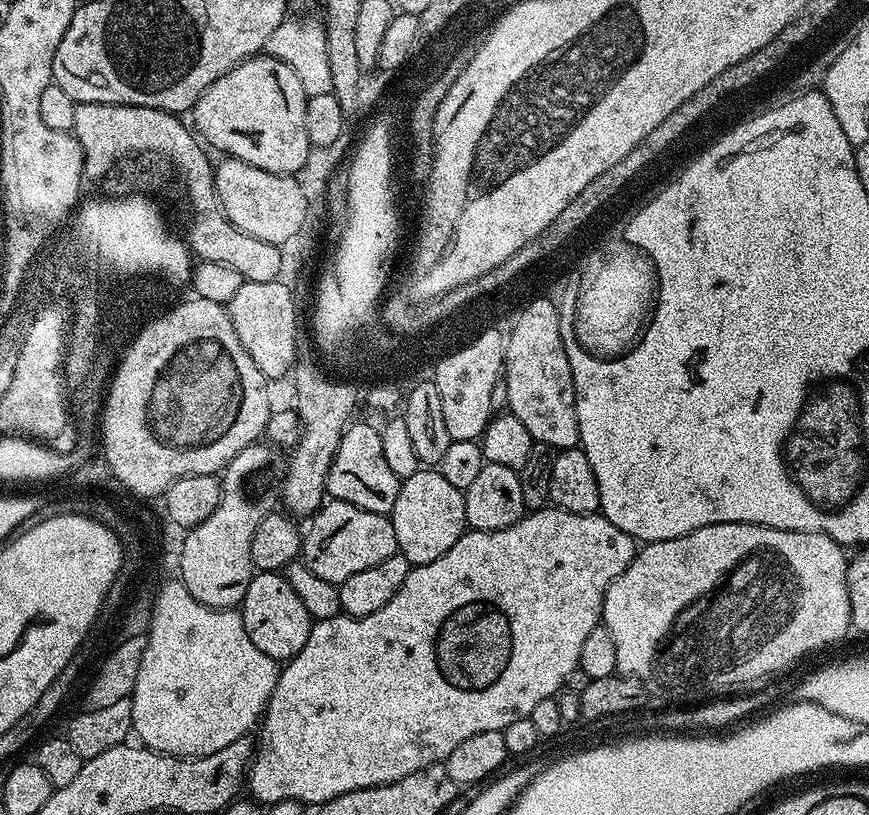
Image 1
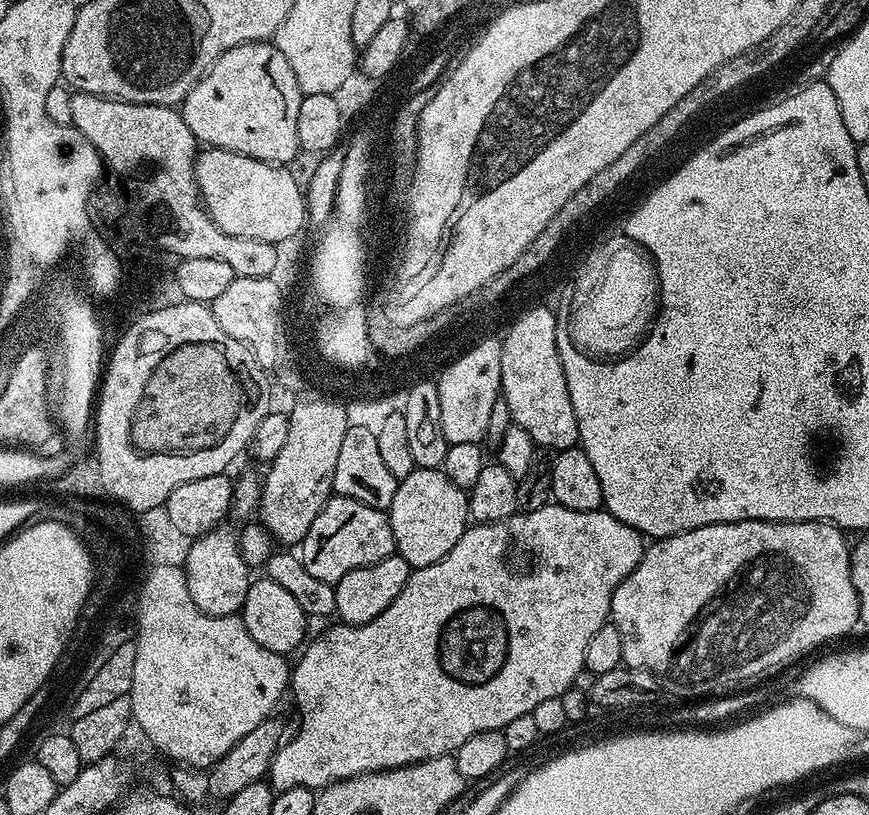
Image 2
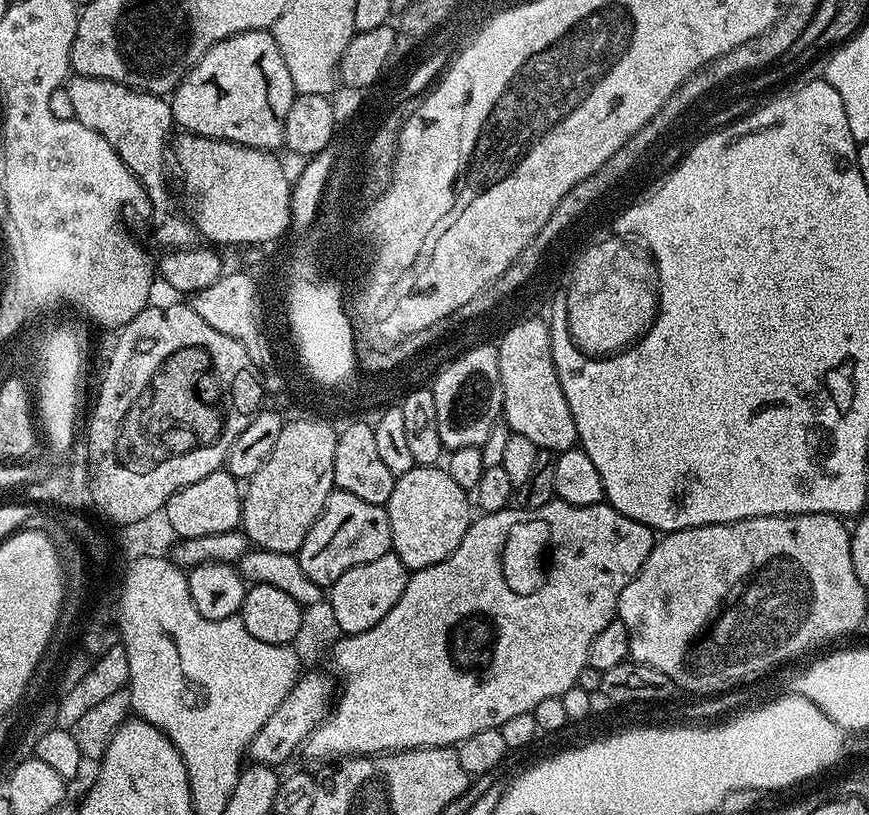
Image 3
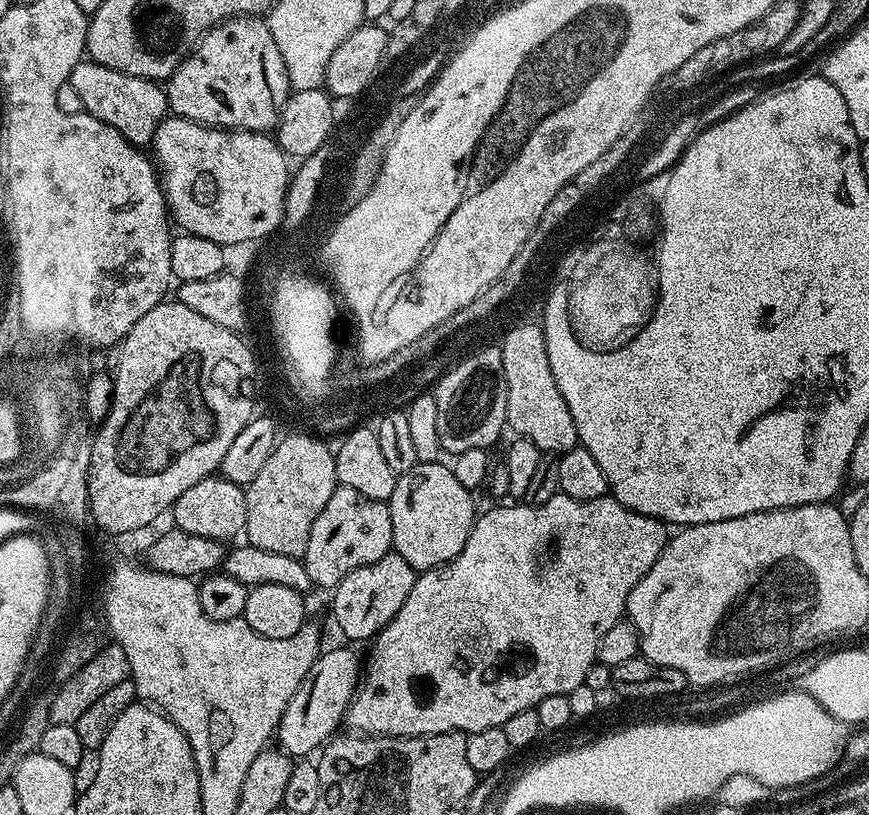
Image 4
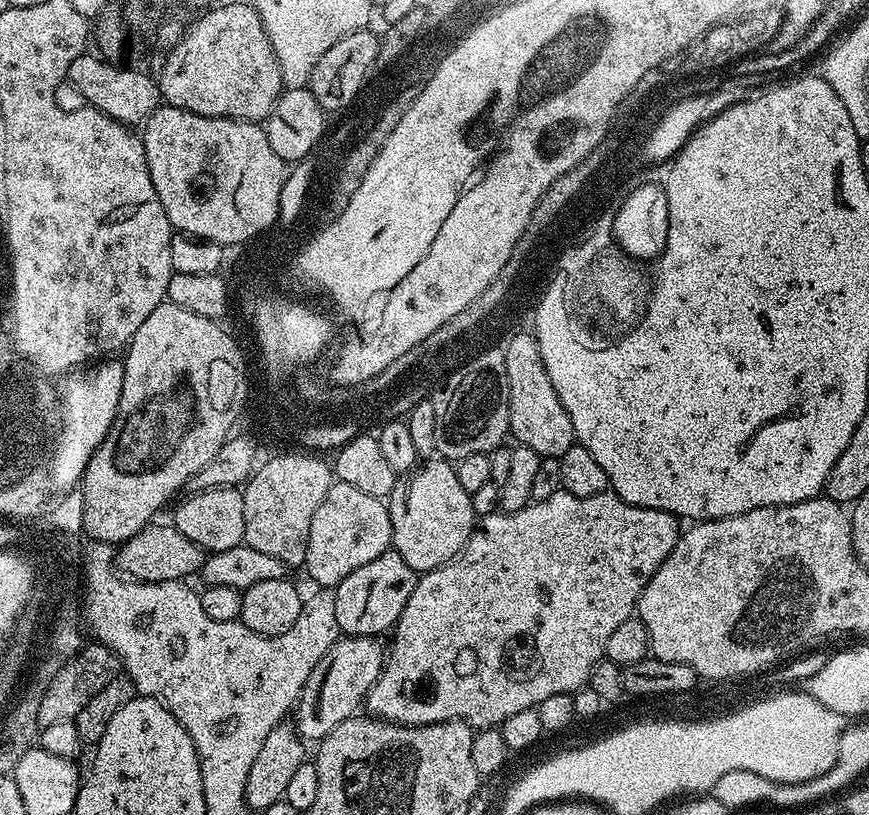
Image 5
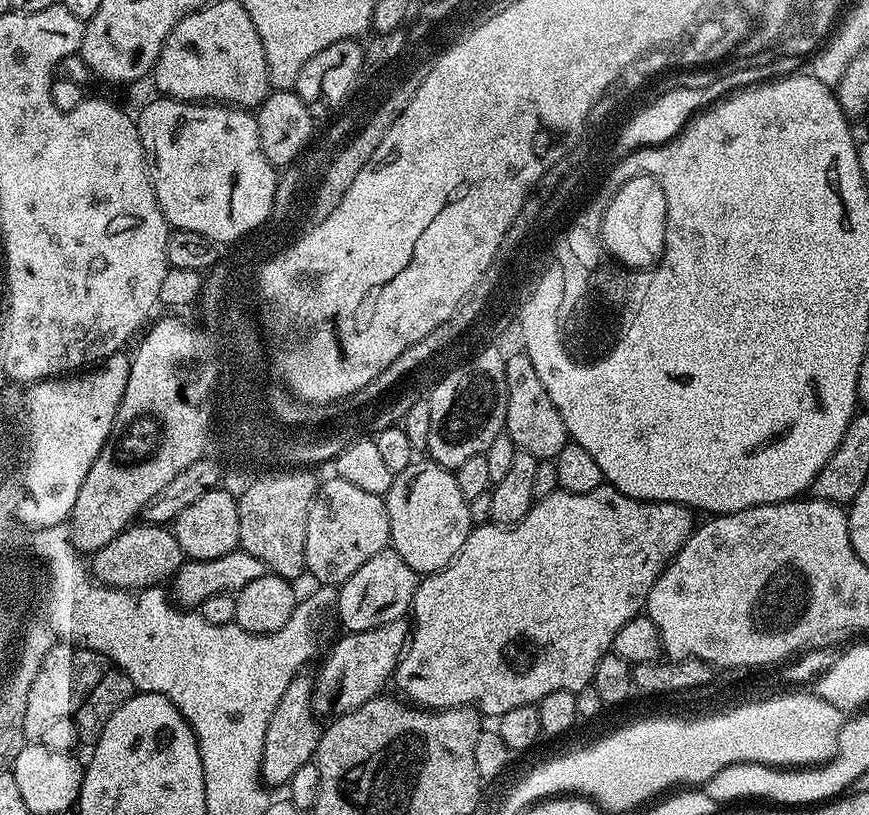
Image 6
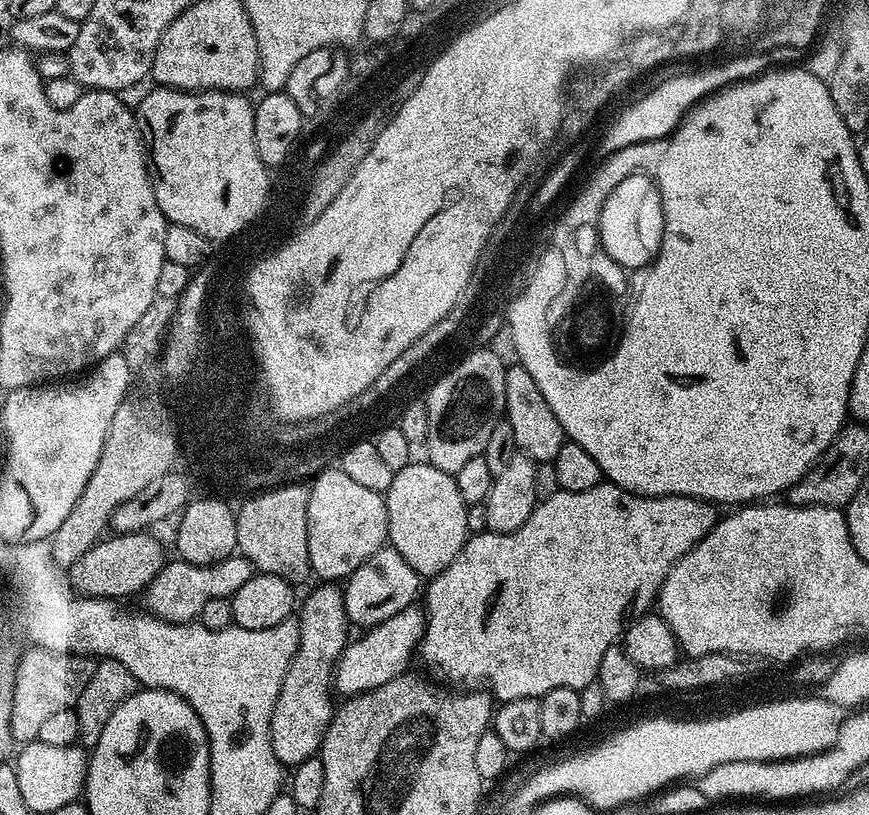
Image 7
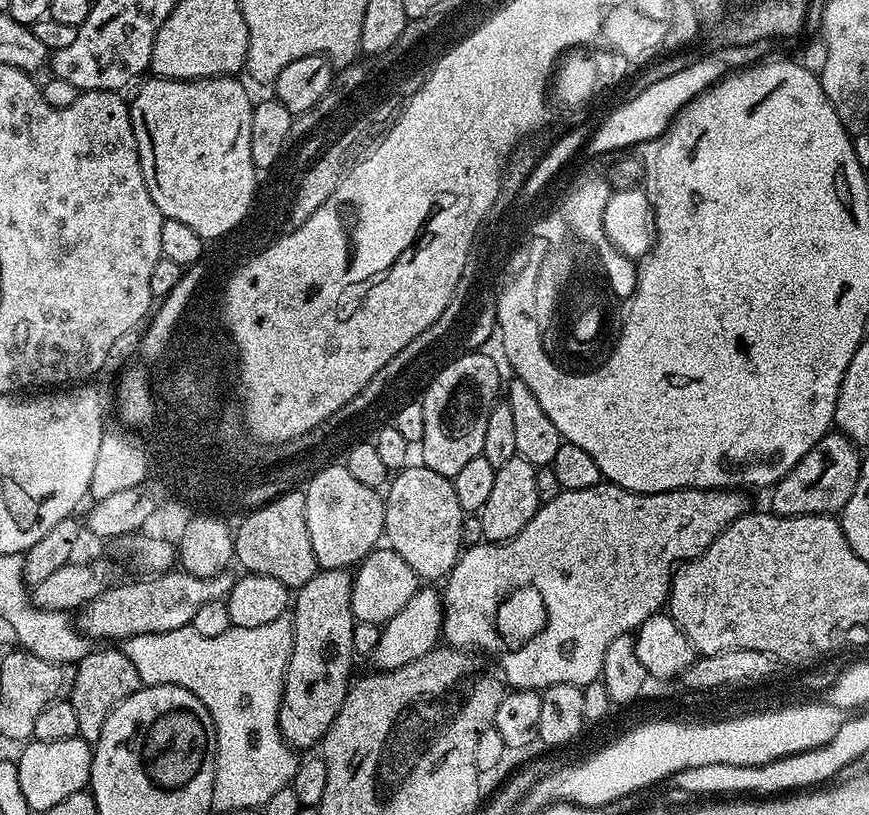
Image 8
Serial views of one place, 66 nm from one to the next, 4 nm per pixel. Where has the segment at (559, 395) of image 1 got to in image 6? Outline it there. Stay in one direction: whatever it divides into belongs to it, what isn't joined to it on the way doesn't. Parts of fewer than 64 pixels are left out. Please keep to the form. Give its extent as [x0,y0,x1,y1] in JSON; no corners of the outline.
[504,352,570,461]

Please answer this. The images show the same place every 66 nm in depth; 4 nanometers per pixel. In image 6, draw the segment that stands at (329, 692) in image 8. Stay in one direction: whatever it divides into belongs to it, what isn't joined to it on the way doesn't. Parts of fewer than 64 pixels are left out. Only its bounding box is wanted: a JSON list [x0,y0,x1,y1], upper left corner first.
[261,674,322,786]

